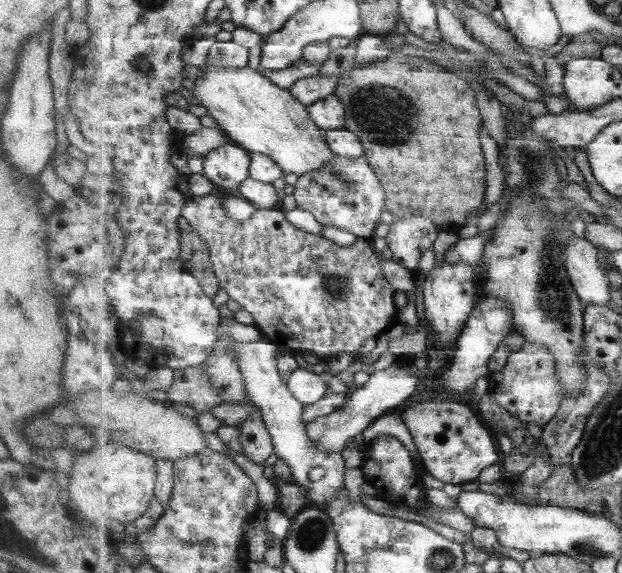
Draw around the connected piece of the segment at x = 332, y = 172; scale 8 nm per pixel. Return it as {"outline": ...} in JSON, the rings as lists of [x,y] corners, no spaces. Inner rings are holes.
{"outline":[[[334,155],[332,162],[323,170],[314,170],[298,177],[294,188],[297,207],[311,212],[321,225],[346,230],[356,238],[375,238],[375,228],[386,210],[388,194],[366,156],[347,158]]]}

